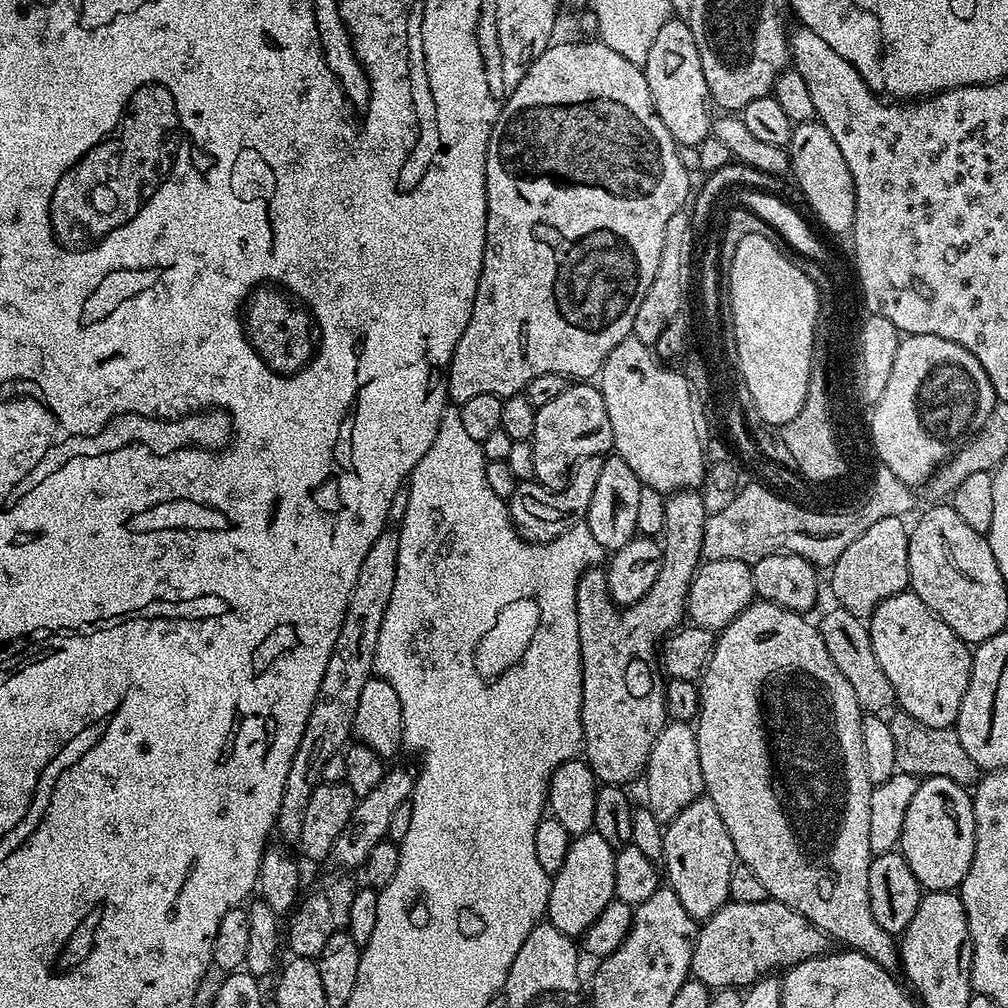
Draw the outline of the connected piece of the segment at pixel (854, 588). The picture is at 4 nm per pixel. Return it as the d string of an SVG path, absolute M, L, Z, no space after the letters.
M899 516L882 518L866 530L831 565L830 585L836 595L836 603L850 614L861 618L871 617L872 611L886 598L905 591L908 583L908 534L909 525Z

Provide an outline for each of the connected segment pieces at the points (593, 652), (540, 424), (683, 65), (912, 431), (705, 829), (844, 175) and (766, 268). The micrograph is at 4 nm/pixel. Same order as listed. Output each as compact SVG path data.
M696 490L671 493L665 499L666 522L662 533L662 570L654 578L654 586L638 602L627 606L615 604L608 592L608 574L603 567L588 568L580 576L576 591L578 610L578 638L582 658L582 745L583 759L588 761L600 784L628 786L632 779L647 769L650 750L669 719L664 705L665 677L658 667L658 645L685 623L688 611L688 591L697 568L702 563L704 551L704 523L709 513L703 495Z
M572 382L565 386L558 398L536 410L530 443L534 450L534 479L536 483L553 490L564 487L581 460L611 453L610 414L606 414L606 402L599 387L592 382Z
M670 18L662 30L658 30L658 35L654 37L654 42L650 46L650 54L646 54L646 62L642 65L644 77L650 86L650 98L656 107L658 118L666 122L666 130L676 139L677 145L693 144L699 146L705 139L712 136L712 126L714 123L713 105L710 103L712 95L706 86L706 74L702 74L702 58L698 47L698 37L692 33L692 28L688 25L687 19Z
M930 334L905 335L898 346L894 366L890 369L886 390L882 390L882 398L878 398L871 405L871 447L875 455L876 452L880 455L879 463L887 466L898 478L902 478L904 484L927 485L932 473L941 464L945 464L961 444L975 435L986 422L986 418L990 418L996 403L998 401L994 386L990 378L986 378L986 370L982 370L982 362L978 362L978 358L970 354L970 350L958 346L958 342L950 342L946 338L938 338Z
M707 798L690 802L673 820L667 821L664 829L664 858L662 872L667 887L678 894L678 902L686 906L697 922L709 920L723 904L729 903L730 874L737 863L734 842L718 814L718 806Z
M819 122L797 124L786 147L791 175L796 175L796 184L817 222L828 232L851 233L852 223L856 221L856 187L850 166L846 166L846 158L842 158L842 150L838 150L838 142L834 142L830 130Z
M746 234L734 250L734 262L730 262L734 336L746 396L752 399L757 414L775 426L790 422L806 402L811 347L820 313L817 281L791 258L762 234Z

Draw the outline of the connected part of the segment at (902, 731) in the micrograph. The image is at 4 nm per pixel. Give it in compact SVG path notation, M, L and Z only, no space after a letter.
M899 710L891 713L888 725L890 735L894 738L894 762L899 771L917 778L929 776L950 778L965 786L975 785L976 781L980 779L982 770L976 765L974 758L970 758L970 754L966 754L962 742L958 742L955 727L926 726Z

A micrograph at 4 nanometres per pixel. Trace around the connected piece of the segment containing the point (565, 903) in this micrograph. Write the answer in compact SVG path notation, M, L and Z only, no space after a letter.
M593 830L575 837L570 850L566 850L566 862L562 862L562 870L558 870L558 874L551 877L552 889L548 899L547 923L553 924L567 936L583 937L584 932L616 895L614 890L615 861L616 852L610 846L610 842L602 838L602 834Z

